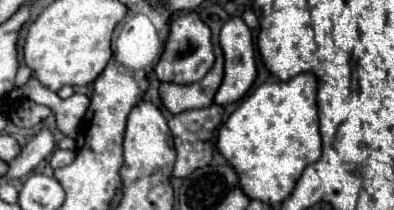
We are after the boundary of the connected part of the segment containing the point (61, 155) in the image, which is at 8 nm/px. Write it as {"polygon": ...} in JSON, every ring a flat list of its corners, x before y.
{"polygon":[[57,148,51,154,51,166,55,166,55,168,67,166,67,164,73,162,73,158,75,158,75,150,61,150,61,148]]}

